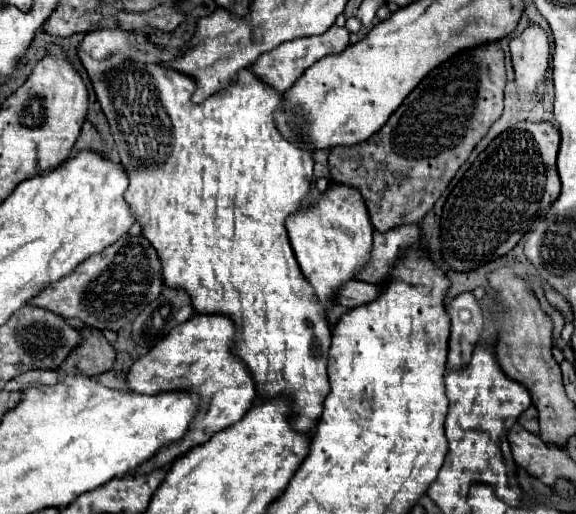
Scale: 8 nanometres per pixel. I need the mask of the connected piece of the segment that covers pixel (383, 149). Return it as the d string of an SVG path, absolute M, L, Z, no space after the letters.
M485 42L455 54L447 62L433 68L403 100L403 104L391 114L385 126L379 132L375 132L369 140L355 146L331 148L329 170L333 182L359 190L375 230L389 230L391 226L421 222L423 216L439 200L451 178L457 174L461 164L469 158L471 150L487 134L489 126L501 116L503 86L505 64L503 50L497 42Z

